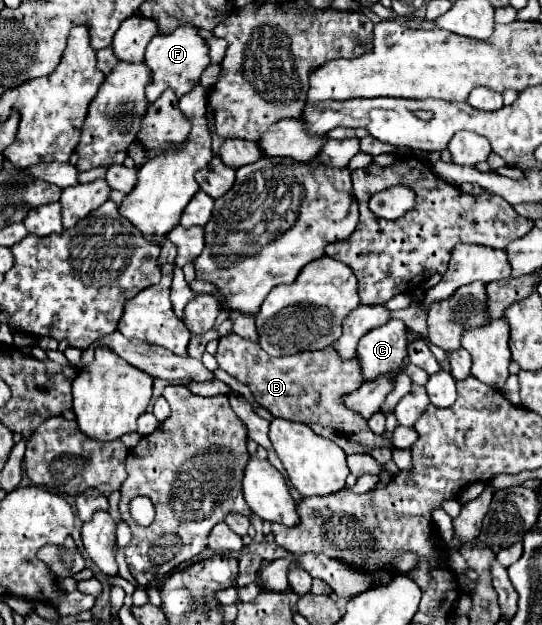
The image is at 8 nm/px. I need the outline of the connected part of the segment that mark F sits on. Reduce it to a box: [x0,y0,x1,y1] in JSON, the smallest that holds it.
[145,24,209,102]

